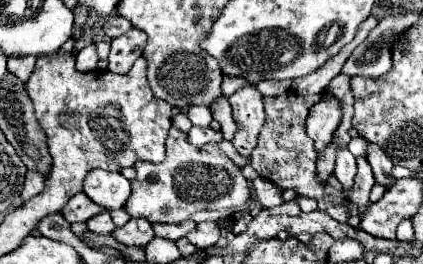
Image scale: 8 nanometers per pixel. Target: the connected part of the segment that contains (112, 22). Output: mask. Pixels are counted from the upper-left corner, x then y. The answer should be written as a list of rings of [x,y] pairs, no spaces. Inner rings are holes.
[[[108,16],[108,18],[106,18],[106,22],[104,22],[104,26],[102,26],[104,34],[106,34],[106,36],[110,36],[110,38],[122,36],[122,34],[124,34],[124,32],[128,32],[130,28],[132,28],[132,24],[130,24],[130,22],[126,22],[126,18],[122,18],[122,16]]]

